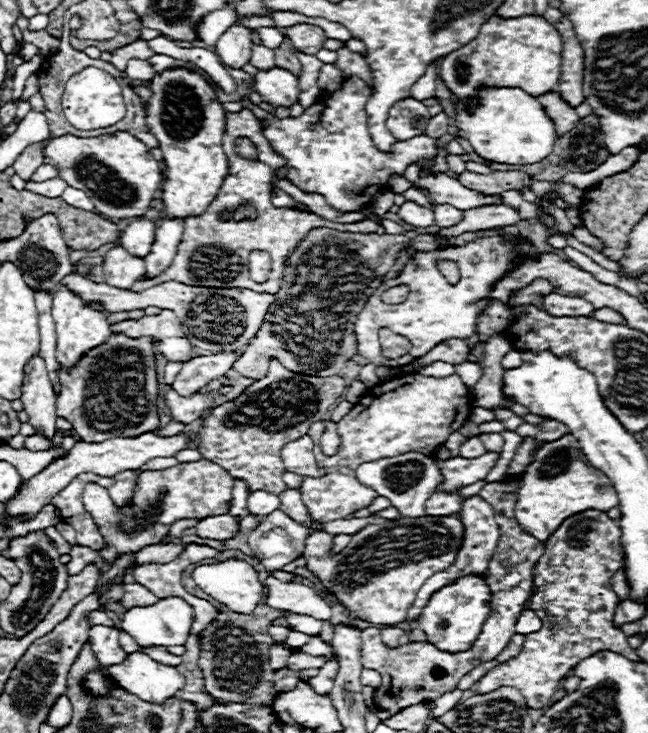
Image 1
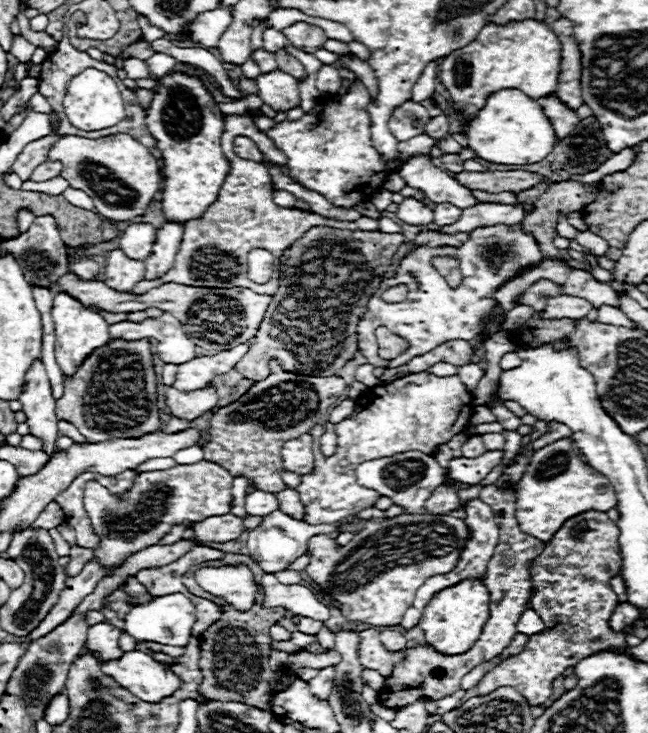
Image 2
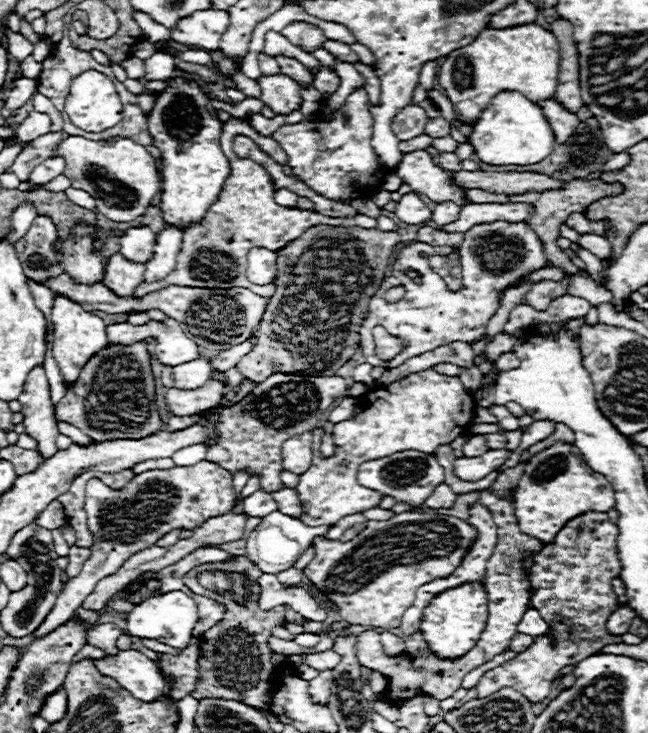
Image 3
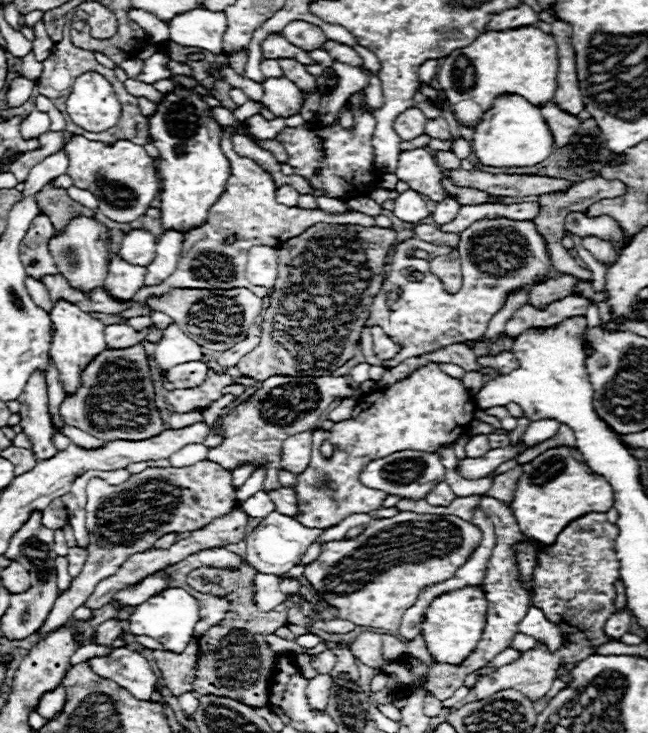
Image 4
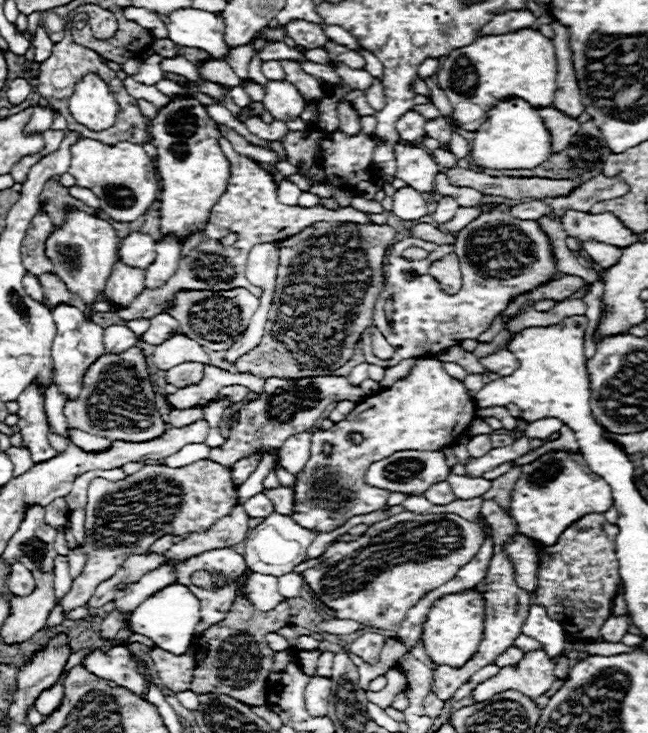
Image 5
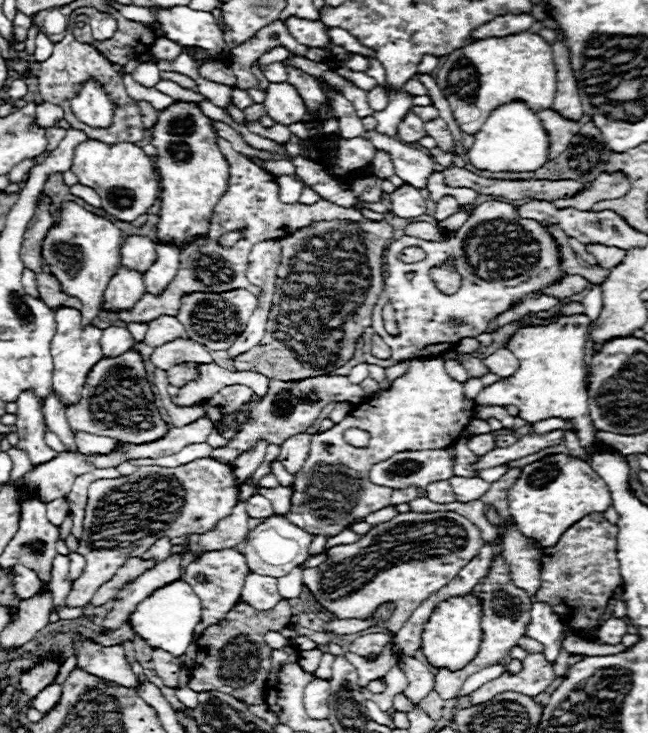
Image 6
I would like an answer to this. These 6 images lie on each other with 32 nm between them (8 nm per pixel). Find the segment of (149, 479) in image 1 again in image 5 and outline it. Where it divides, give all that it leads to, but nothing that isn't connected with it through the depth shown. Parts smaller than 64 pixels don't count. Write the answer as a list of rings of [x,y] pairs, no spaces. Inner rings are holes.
[[[198,460],[180,468],[144,466],[118,482],[110,482],[104,478],[92,480],[88,486],[84,520],[86,542],[80,546],[80,550],[86,554],[86,566],[82,574],[72,582],[70,592],[50,612],[46,626],[64,622],[64,610],[86,606],[98,584],[114,576],[114,572],[126,562],[128,556],[144,554],[158,538],[166,534],[182,536],[190,532],[204,532],[218,518],[228,516],[238,504],[236,490],[238,488],[232,482],[232,470],[212,460]],[[110,542],[134,546],[102,546]]]

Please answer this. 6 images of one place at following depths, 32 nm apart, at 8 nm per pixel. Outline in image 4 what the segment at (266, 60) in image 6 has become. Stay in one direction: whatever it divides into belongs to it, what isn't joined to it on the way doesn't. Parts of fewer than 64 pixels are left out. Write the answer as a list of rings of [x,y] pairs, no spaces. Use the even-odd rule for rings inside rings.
[[[268,36],[262,48],[262,56],[264,58],[294,58],[302,64],[314,64],[314,60],[310,60],[304,50],[288,44],[284,36]]]

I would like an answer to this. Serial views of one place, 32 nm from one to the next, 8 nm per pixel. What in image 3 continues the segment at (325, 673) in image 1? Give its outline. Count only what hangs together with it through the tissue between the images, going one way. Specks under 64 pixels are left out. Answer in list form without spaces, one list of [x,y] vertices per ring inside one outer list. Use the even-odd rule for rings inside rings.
[[[326,670],[326,672],[320,672],[314,680],[310,680],[310,686],[308,686],[308,694],[312,696],[312,700],[316,704],[328,704],[328,696],[330,696],[330,688],[332,688],[332,672]]]

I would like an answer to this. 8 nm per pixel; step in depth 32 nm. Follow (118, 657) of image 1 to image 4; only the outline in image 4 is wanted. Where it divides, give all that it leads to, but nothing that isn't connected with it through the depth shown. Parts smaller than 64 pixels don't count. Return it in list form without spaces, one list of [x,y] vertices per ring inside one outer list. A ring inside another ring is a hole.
[[[106,620],[96,630],[96,642],[110,646],[120,636],[120,632],[122,632],[122,626],[120,626],[118,620]]]

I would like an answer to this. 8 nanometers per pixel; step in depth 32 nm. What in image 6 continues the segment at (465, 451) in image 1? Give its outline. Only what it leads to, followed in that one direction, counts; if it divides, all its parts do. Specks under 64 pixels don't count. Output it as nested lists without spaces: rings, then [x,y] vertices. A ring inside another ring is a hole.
[[[480,434],[480,436],[472,436],[470,442],[468,442],[468,448],[478,454],[478,456],[484,456],[486,452],[494,450],[494,436],[492,434]]]

